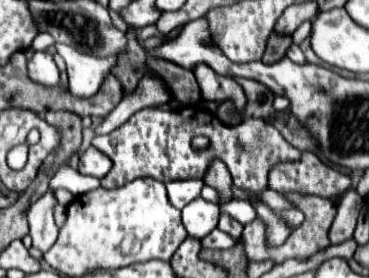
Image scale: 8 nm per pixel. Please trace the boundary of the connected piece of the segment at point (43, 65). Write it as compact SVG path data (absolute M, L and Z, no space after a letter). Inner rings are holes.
M47 50L35 52L35 56L29 60L27 68L29 68L29 78L33 78L39 84L53 86L59 82L59 70L53 62L53 54Z

